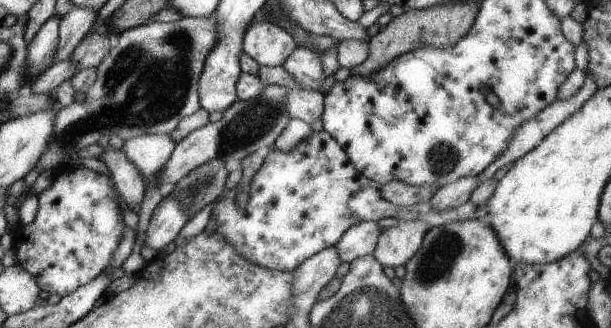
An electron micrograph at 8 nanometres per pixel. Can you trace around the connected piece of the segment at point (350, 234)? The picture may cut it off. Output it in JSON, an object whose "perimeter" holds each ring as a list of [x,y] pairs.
{"perimeter":[[[365,221],[351,225],[334,245],[338,257],[342,262],[349,262],[354,258],[372,254],[381,231],[376,222]]]}

